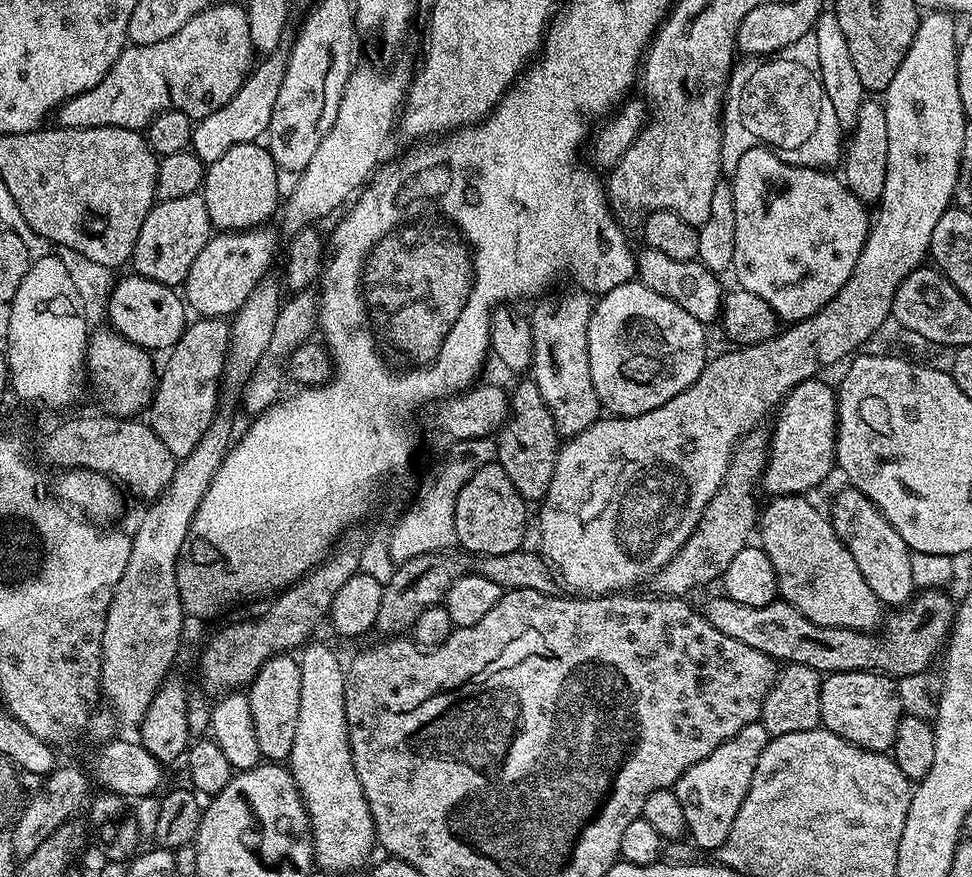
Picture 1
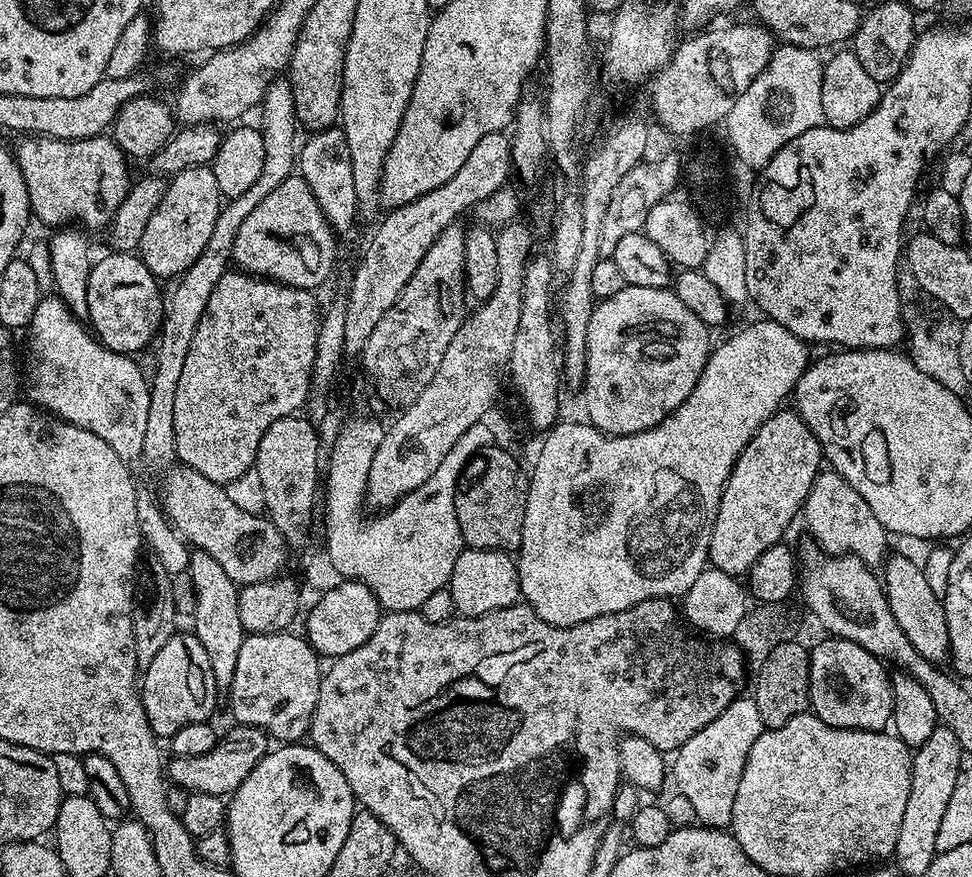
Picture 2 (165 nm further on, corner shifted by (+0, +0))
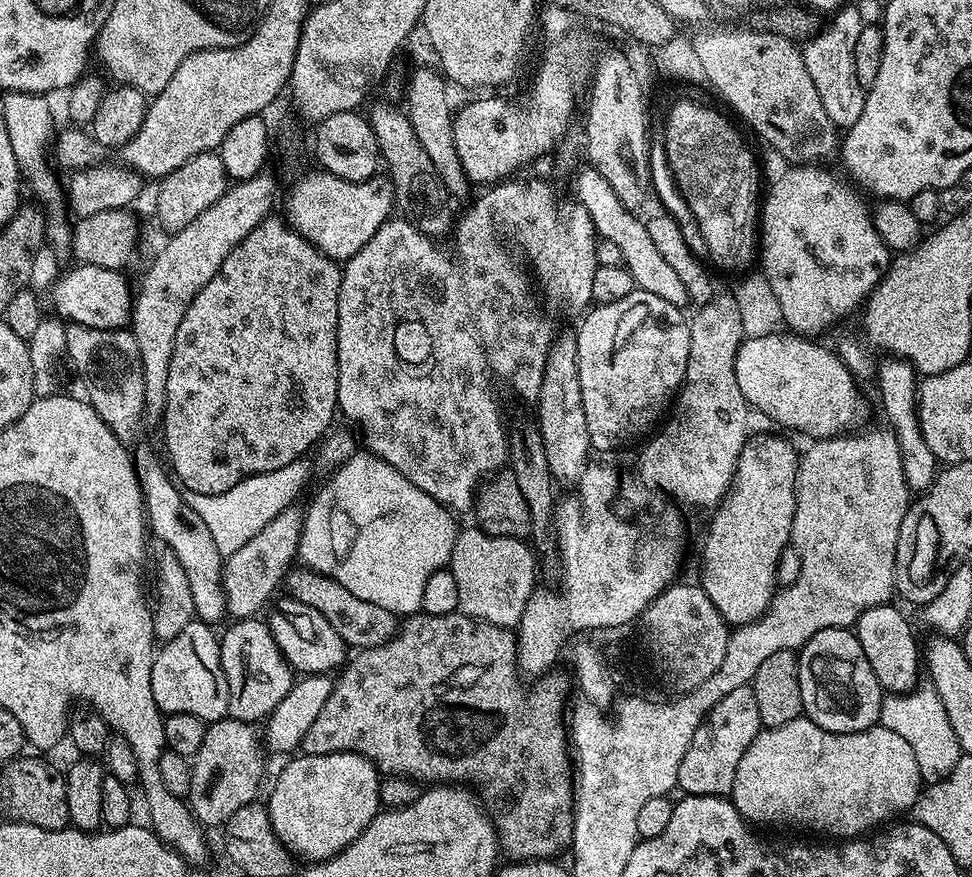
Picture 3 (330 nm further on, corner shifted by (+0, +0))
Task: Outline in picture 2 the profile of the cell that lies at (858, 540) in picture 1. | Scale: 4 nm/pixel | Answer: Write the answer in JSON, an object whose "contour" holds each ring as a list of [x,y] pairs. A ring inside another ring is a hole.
{"contour":[[[889,555],[882,565],[882,585],[888,599],[890,612],[922,657],[935,665],[943,665],[949,659],[946,614],[941,597],[930,590],[926,574],[919,563],[907,560],[904,556]]]}

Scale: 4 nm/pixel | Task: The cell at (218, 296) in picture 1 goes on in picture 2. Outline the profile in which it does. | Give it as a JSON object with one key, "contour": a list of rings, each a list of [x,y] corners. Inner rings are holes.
{"contour":[[[291,174],[238,227],[231,263],[239,271],[265,280],[316,290],[319,284],[327,282],[336,264],[336,239],[337,233],[329,226],[304,177]]]}

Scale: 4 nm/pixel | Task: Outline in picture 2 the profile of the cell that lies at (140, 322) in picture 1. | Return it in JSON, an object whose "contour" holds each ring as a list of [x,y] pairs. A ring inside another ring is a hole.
{"contour":[[[109,251],[108,256],[104,256],[101,260],[97,259],[92,266],[92,273],[88,275],[88,320],[90,321],[90,328],[93,333],[98,337],[100,344],[105,348],[108,348],[112,352],[125,353],[125,354],[137,354],[148,343],[151,345],[153,341],[157,339],[158,333],[160,331],[160,325],[164,320],[164,312],[166,307],[165,297],[160,297],[160,288],[158,285],[158,277],[154,275],[144,263],[140,261],[139,255],[130,252],[113,252]]]}

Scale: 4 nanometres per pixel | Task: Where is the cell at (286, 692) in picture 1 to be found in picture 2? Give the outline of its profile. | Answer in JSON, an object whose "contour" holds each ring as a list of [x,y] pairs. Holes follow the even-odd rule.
{"contour":[[[287,630],[245,635],[242,651],[238,653],[238,670],[230,689],[233,721],[251,728],[261,728],[273,741],[281,745],[303,741],[309,735],[322,675],[321,657],[303,635],[295,636],[293,632]]]}

